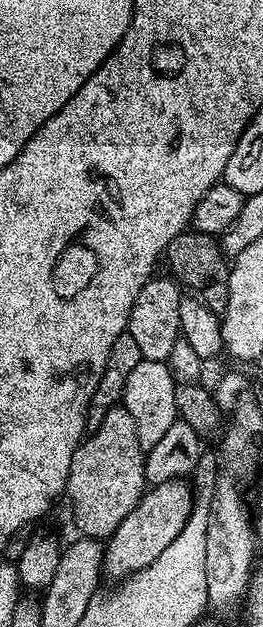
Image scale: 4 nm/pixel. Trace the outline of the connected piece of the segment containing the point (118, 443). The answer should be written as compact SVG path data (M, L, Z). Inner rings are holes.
M119 403L104 415L100 427L89 434L72 455L68 483L64 494L70 500L74 525L86 539L108 539L124 523L128 511L146 492L146 453L136 439L136 422L128 415L125 405Z

